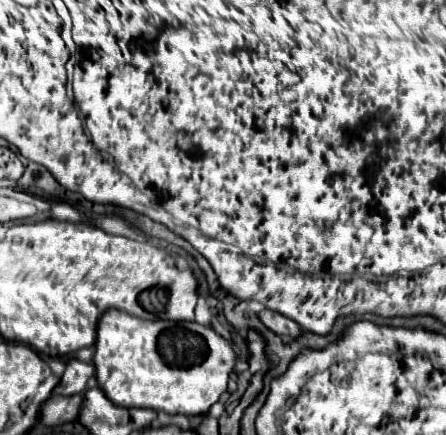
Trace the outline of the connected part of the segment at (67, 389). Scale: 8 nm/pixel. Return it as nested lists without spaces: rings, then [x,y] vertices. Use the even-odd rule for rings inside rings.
[[[71,360],[61,376],[59,386],[55,388],[57,396],[73,396],[79,394],[87,388],[87,380],[95,374],[95,366],[81,362],[81,360]]]

